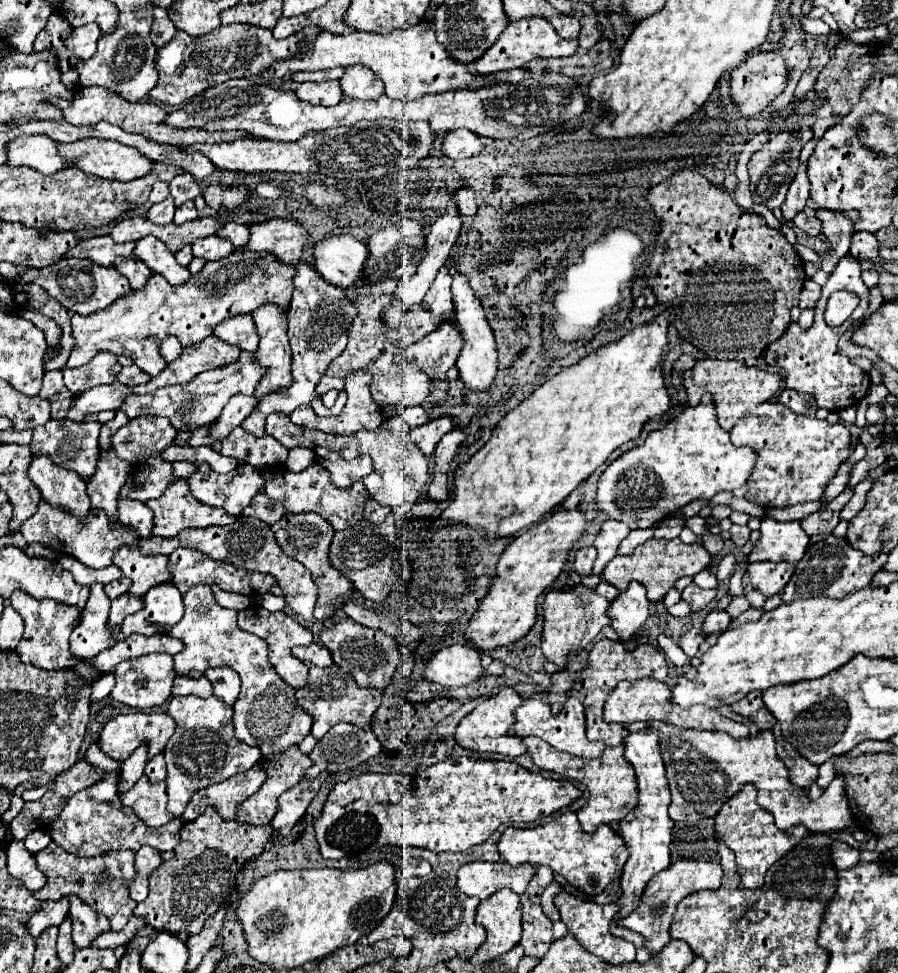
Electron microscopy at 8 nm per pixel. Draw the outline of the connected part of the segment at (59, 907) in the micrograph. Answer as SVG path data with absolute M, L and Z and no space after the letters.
M62 898L58 902L46 900L46 902L42 902L40 910L36 914L32 914L32 918L26 922L26 930L34 940L38 940L40 934L48 926L60 926L62 920L66 918L66 914L68 914L68 900L66 898Z

